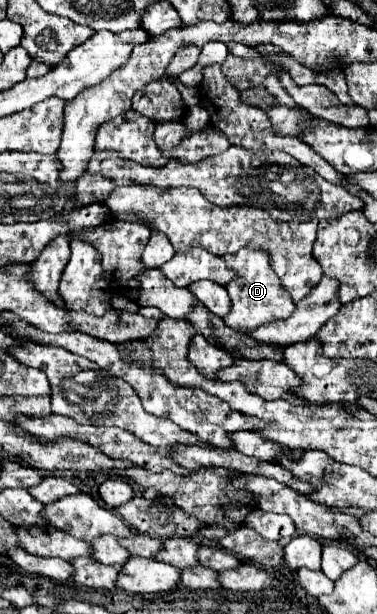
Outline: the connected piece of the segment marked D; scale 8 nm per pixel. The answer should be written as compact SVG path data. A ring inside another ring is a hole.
M240 249L238 253L226 255L222 259L226 261L226 265L230 265L230 269L234 269L234 273L238 273L238 277L234 277L230 285L226 285L226 291L232 299L232 309L224 317L224 323L230 329L246 333L246 331L256 329L262 323L276 321L276 319L288 319L294 313L296 305L290 301L290 295L282 289L278 277L270 269L266 253L256 251L256 249Z

